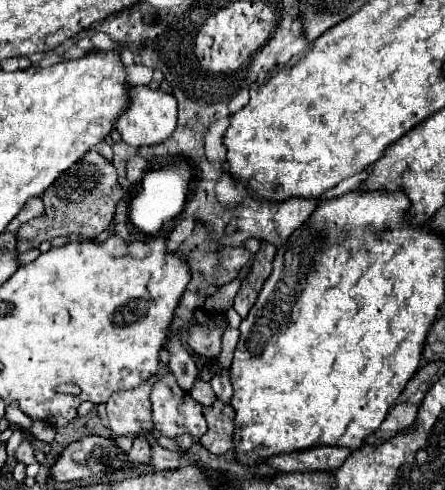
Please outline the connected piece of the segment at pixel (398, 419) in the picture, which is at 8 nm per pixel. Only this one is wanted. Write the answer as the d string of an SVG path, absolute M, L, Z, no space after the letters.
M400 403L400 405L394 405L390 409L390 413L386 415L382 427L376 431L376 433L382 433L382 437L390 439L394 435L398 435L400 431L404 429L410 429L416 421L416 413L418 413L418 405L412 405L412 403Z

